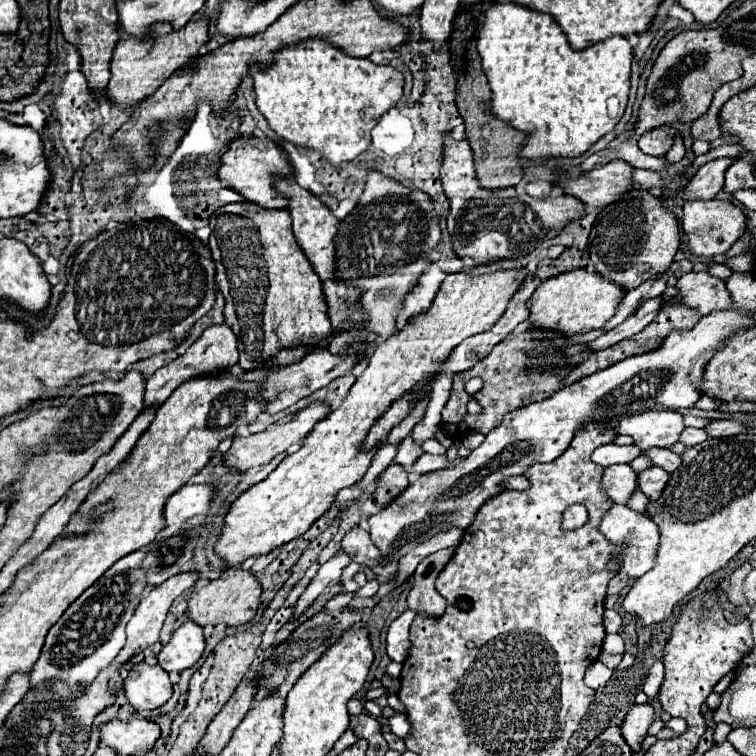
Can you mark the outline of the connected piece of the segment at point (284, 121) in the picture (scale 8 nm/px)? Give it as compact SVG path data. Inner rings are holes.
M322 39L282 47L264 71L252 61L250 75L254 79L256 105L276 135L298 147L320 151L332 165L348 163L366 151L372 127L382 113L400 101L404 85L402 73L394 67L348 57L342 49Z

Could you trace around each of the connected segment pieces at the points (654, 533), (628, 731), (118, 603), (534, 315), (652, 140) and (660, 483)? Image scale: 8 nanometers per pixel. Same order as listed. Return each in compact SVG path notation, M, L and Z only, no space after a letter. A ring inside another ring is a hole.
M612 505L612 509L604 515L600 531L612 541L612 543L626 543L626 549L622 553L622 571L630 579L638 579L644 573L648 573L654 567L658 545L660 545L660 529L658 525L644 513L634 511L626 505Z
M648 703L634 705L630 713L626 713L622 723L622 737L632 747L632 751L638 751L642 747L642 741L652 721L654 721L654 709Z
M134 551L116 561L92 587L88 587L52 625L38 661L32 667L30 685L36 687L46 679L62 679L70 687L88 685L98 671L108 667L126 641L124 627L134 615L136 605L146 591L146 573L140 569L144 551Z
M574 269L538 285L534 295L526 303L530 309L526 321L530 323L530 329L554 329L566 335L586 333L604 327L604 323L614 315L622 297L624 293L616 283L606 281L598 273L588 269Z
M664 125L664 127L652 129L650 133L644 133L644 135L638 139L638 147L640 147L646 155L664 157L664 155L670 151L670 147L674 145L674 135L676 135L676 129L670 127L670 125Z
M650 467L650 469L642 471L642 473L638 473L638 487L646 497L658 499L662 495L662 489L666 487L668 479L670 479L670 475L664 469Z

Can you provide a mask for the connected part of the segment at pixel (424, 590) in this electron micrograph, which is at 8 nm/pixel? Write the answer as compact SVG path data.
M456 547L442 549L438 553L428 555L418 569L414 571L414 585L408 595L408 609L416 611L418 615L438 619L446 611L446 599L440 597L440 593L434 587L436 577L446 567L446 563L452 559Z

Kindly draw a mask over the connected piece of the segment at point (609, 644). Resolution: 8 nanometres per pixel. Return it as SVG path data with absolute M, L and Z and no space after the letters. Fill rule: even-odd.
M618 633L606 637L606 641L604 641L604 653L610 653L610 655L624 653L624 641L622 641L622 637Z

